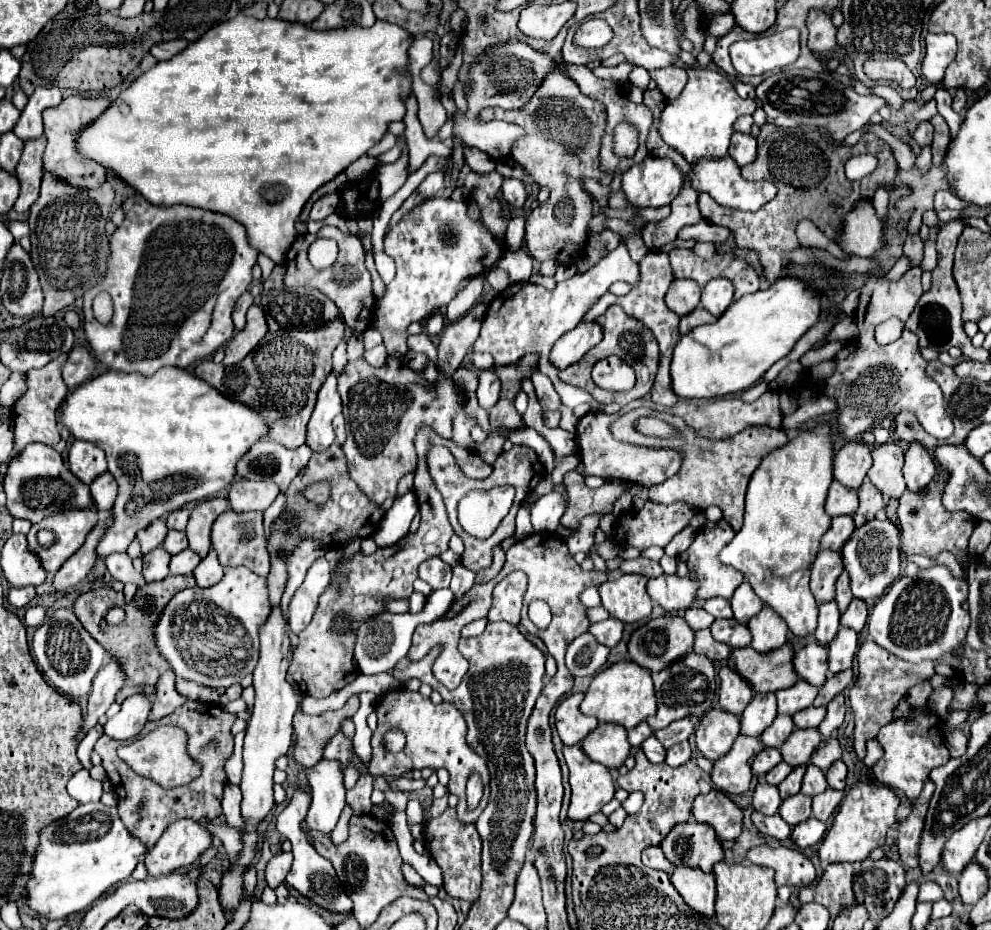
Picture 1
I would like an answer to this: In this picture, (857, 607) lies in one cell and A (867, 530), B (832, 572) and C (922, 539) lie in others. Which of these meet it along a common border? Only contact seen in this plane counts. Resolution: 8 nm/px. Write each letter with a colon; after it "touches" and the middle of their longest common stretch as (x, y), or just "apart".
A: touches (861, 599)
B: apart
C: apart

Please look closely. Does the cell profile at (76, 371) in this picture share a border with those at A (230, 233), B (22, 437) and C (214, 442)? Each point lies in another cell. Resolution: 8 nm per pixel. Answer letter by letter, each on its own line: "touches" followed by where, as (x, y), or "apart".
A: touches (92, 353)
B: touches (62, 376)
C: touches (80, 384)

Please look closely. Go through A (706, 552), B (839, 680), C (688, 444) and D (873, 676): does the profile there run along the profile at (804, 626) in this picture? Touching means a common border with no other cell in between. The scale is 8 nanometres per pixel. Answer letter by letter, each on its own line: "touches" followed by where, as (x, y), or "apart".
A: touches (723, 547)
B: apart
C: touches (749, 481)
D: apart

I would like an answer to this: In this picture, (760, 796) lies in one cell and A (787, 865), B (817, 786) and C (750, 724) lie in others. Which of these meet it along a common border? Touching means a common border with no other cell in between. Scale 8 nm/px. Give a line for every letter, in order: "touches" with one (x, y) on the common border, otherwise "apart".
A: apart
B: apart
C: apart

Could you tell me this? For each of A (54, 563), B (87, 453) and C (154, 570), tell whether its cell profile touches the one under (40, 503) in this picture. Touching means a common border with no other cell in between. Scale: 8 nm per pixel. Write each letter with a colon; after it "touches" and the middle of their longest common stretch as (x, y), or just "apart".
A: touches (63, 512)
B: touches (75, 475)
C: apart

